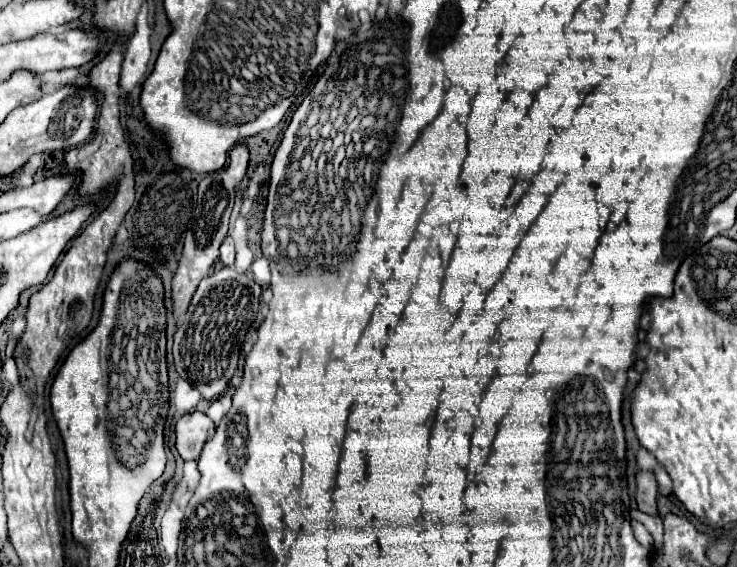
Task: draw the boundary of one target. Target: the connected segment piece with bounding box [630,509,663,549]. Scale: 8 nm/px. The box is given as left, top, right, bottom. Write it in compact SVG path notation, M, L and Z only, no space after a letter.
M630 509L630 517L634 520L641 522L646 526L646 529L652 535L654 539L654 548L660 549L663 543L663 522L658 517L652 517L637 509Z

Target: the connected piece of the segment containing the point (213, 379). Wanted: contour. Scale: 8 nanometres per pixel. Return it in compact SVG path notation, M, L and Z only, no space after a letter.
M222 267L214 275L208 275L200 281L200 285L188 305L188 311L184 313L182 325L178 327L178 331L174 335L172 353L174 353L174 365L176 365L178 375L188 377L206 401L216 399L218 395L222 395L228 389L230 379L234 377L236 367L238 367L244 335L250 329L250 325L254 323L256 313L260 309L260 295L262 295L262 287L250 275L238 273L232 267Z

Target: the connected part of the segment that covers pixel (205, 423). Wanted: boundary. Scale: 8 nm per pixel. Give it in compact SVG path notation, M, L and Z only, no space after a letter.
M200 411L188 413L176 423L176 449L184 461L196 461L208 439L208 431L214 427L210 417Z

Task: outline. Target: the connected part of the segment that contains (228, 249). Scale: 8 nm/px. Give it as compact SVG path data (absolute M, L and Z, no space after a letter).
M226 237L224 243L222 243L222 247L220 247L220 261L224 265L234 265L234 255L236 255L234 241L232 241L232 237Z

